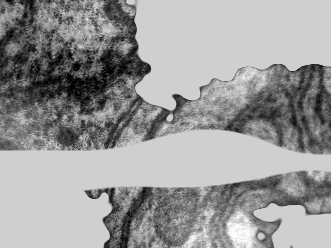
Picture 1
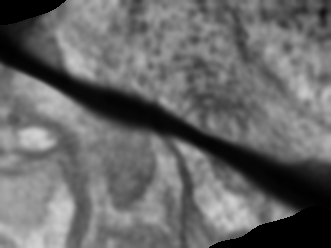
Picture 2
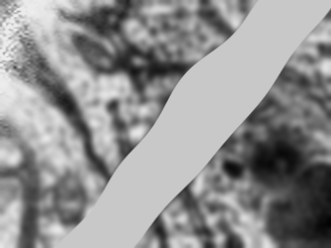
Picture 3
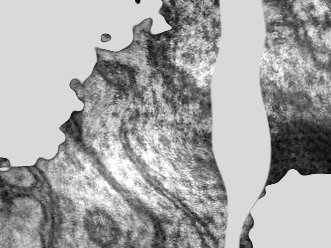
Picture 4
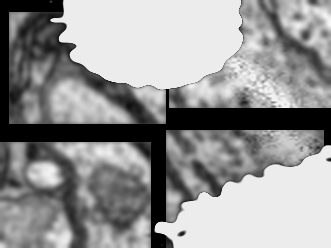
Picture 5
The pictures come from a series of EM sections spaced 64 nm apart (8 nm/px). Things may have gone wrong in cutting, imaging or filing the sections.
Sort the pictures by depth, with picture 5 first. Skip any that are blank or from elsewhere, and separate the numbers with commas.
5, 2, 1, 3, 4

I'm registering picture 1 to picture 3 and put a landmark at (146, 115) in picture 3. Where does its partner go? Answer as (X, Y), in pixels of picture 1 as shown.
(90, 124)

